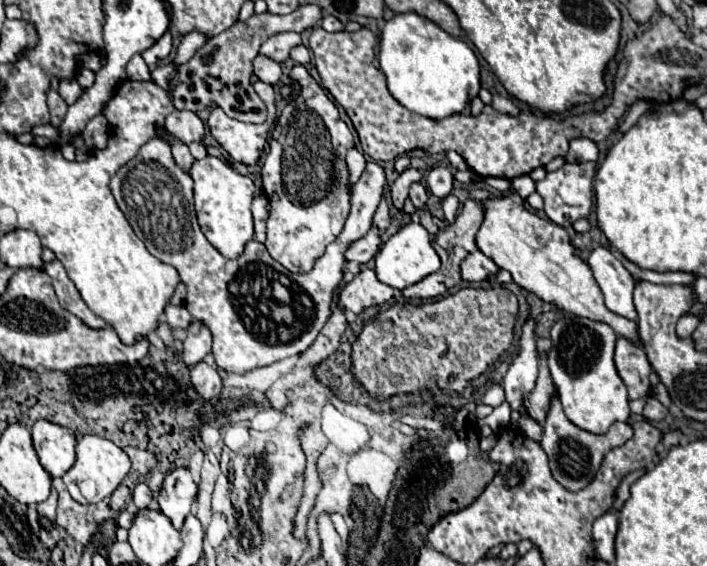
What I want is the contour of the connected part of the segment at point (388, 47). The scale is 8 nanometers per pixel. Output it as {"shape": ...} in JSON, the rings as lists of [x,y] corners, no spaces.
{"shape":[[[397,13],[393,19],[385,23],[379,45],[381,45],[379,63],[381,63],[381,71],[387,75],[389,91],[409,111],[431,119],[443,119],[453,113],[461,113],[467,107],[467,103],[479,95],[481,67],[477,55],[465,41],[451,37],[449,33],[439,29],[433,21],[427,21],[417,13]]]}

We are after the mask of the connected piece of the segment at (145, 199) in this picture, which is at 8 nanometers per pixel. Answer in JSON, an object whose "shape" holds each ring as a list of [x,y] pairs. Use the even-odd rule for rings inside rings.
{"shape":[[[153,139],[147,145],[143,145],[143,149],[137,153],[135,159],[131,159],[127,165],[123,165],[123,169],[119,169],[119,173],[111,179],[111,191],[115,195],[115,201],[119,205],[119,209],[123,209],[125,217],[129,219],[131,227],[135,229],[137,237],[147,245],[149,253],[155,255],[159,261],[173,265],[179,275],[181,281],[187,285],[187,299],[185,305],[189,309],[189,313],[193,315],[193,319],[203,321],[211,333],[213,333],[213,355],[215,355],[215,363],[217,367],[225,369],[227,373],[247,373],[255,367],[263,367],[263,365],[271,365],[275,361],[281,361],[285,357],[291,355],[299,355],[303,353],[319,335],[319,331],[323,329],[323,325],[327,323],[327,319],[331,317],[331,301],[333,301],[333,293],[339,287],[339,283],[343,281],[343,271],[345,271],[345,251],[349,249],[349,245],[361,237],[367,235],[367,231],[373,225],[373,213],[379,205],[379,199],[383,195],[383,187],[385,187],[385,171],[381,165],[369,161],[365,171],[361,173],[359,181],[353,185],[353,193],[351,193],[351,213],[345,221],[343,231],[339,233],[339,237],[327,247],[325,255],[315,263],[315,267],[309,273],[297,273],[293,275],[291,271],[287,271],[283,265],[279,265],[265,249],[263,243],[251,239],[243,251],[243,257],[239,259],[225,259],[201,233],[201,227],[197,223],[195,217],[195,207],[193,207],[193,179],[183,173],[173,157],[171,157],[171,149],[165,141]],[[275,285],[291,285],[291,301],[279,301],[275,297]]]}

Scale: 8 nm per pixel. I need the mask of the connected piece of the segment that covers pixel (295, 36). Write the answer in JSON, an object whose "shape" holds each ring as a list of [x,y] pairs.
{"shape":[[[277,33],[275,37],[269,37],[261,45],[259,53],[277,61],[277,63],[283,63],[283,61],[289,59],[291,49],[297,47],[297,45],[301,45],[301,35],[299,33]]]}

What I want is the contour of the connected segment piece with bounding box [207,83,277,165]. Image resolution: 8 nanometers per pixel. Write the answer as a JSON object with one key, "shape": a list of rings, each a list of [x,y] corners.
{"shape":[[[261,83],[261,99],[265,101],[269,109],[269,119],[261,125],[241,123],[225,115],[219,107],[211,109],[209,115],[209,131],[219,141],[219,145],[229,153],[233,161],[239,161],[243,165],[255,165],[263,153],[263,147],[267,143],[267,135],[271,127],[275,125],[275,91],[271,85]]]}

